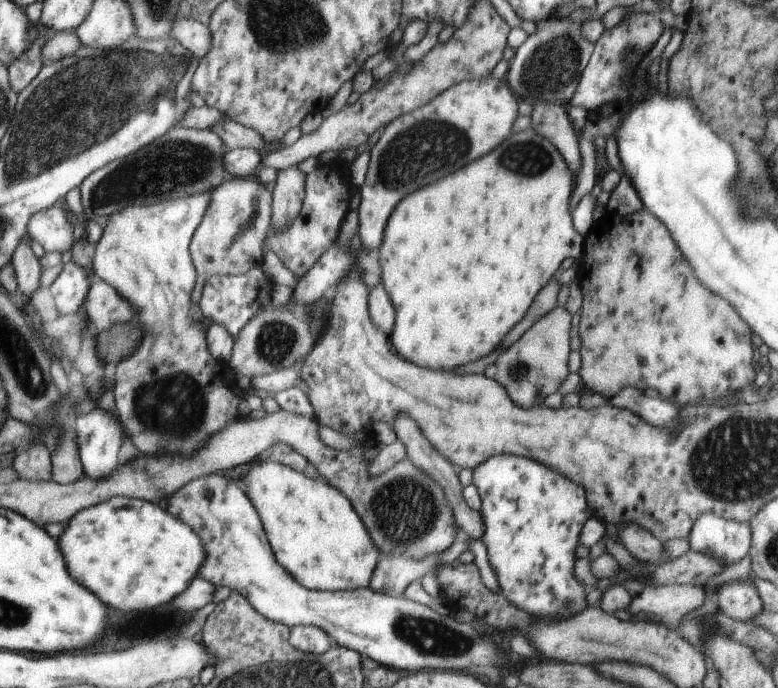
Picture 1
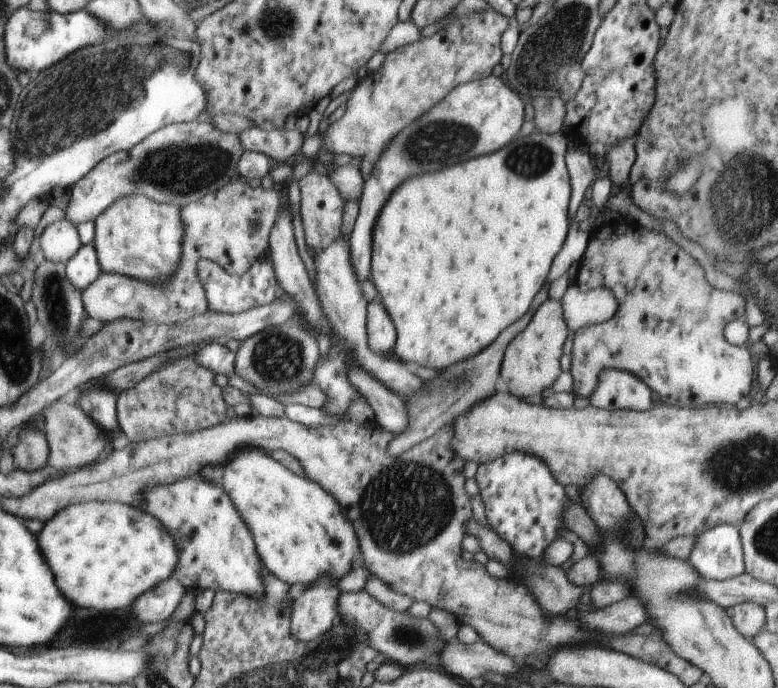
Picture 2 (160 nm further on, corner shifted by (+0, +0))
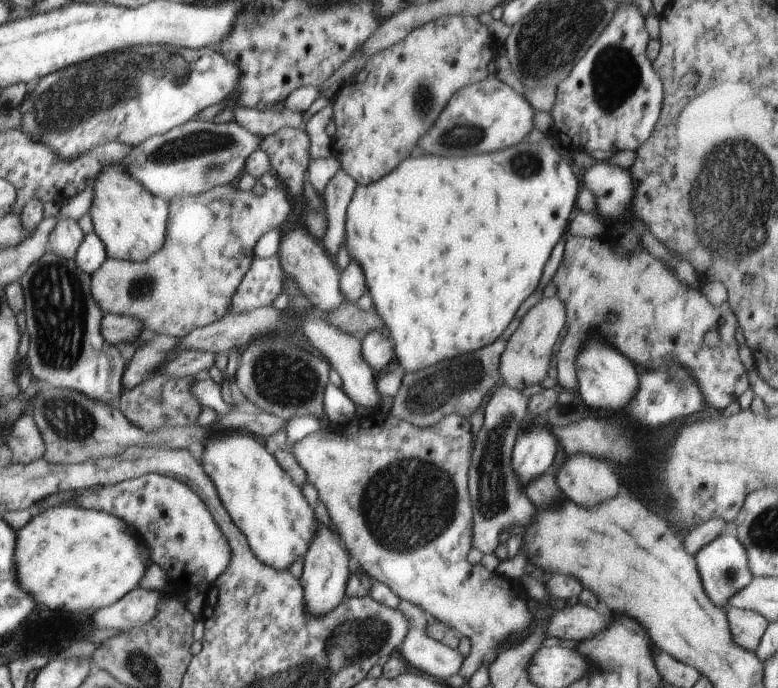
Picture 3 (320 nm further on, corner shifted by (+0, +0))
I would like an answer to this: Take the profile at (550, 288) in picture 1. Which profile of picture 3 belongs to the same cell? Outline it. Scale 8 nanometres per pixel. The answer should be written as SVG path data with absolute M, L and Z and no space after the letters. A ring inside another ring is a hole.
M498 339L480 350L442 360L434 366L427 366L404 375L393 399L392 414L417 427L432 426L442 417L452 413L470 417L477 409L482 409L497 387L498 381L502 380L499 373L499 360L506 343L507 341Z

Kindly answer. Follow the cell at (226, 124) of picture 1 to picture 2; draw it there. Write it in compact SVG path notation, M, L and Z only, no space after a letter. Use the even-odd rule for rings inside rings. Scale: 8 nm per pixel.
M254 126L241 133L239 139L246 151L262 153L276 162L294 165L301 157L305 136L296 128L261 129Z

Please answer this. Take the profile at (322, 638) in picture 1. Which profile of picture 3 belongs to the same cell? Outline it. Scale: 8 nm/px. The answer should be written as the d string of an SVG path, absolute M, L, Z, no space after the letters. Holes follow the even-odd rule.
M318 523L313 539L303 557L303 572L298 581L301 583L305 596L307 613L319 617L334 610L346 596L345 588L350 576L348 571L350 554L335 528L332 530L328 525Z

